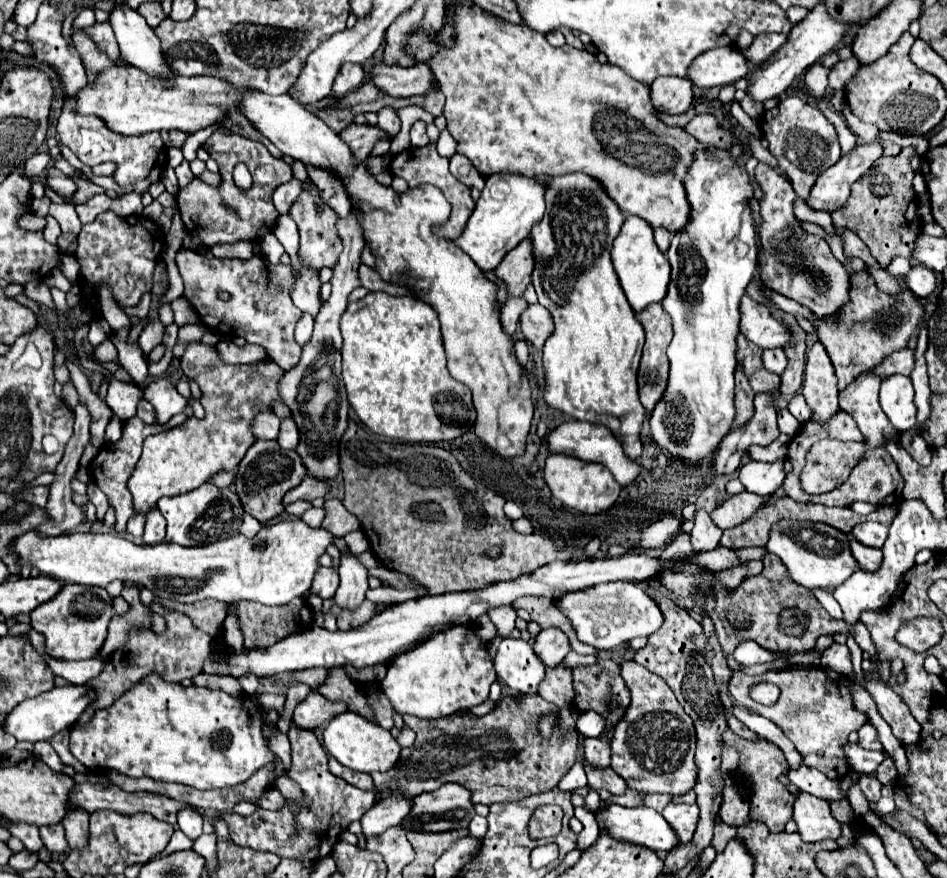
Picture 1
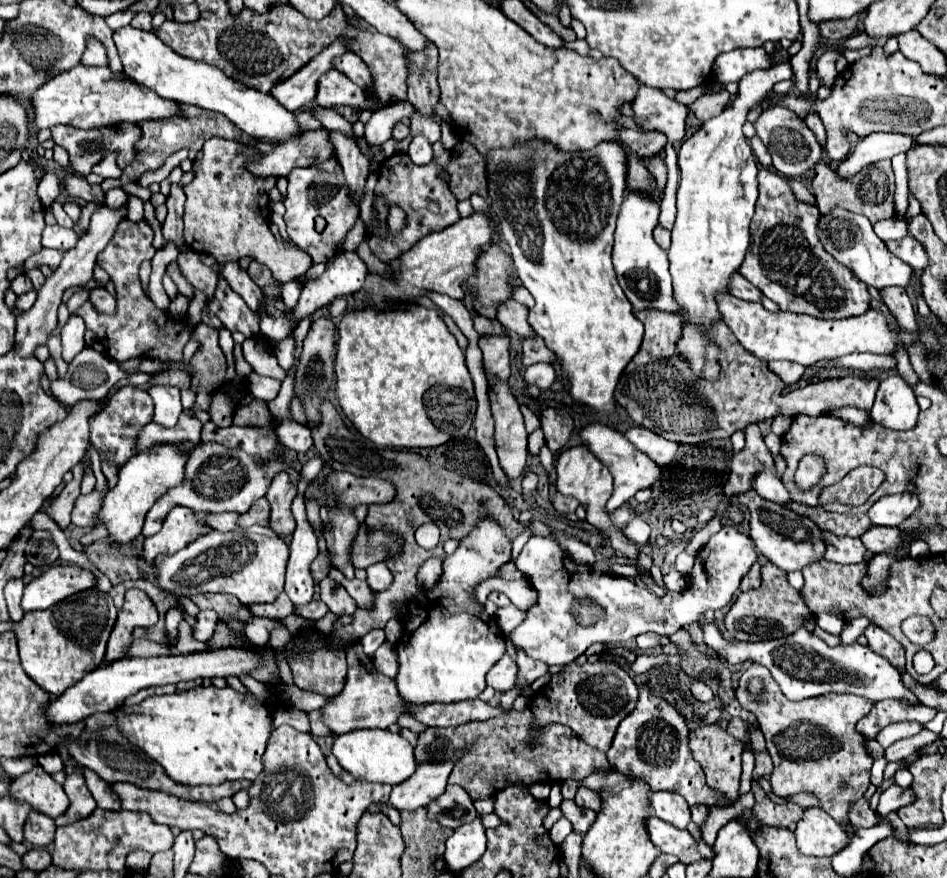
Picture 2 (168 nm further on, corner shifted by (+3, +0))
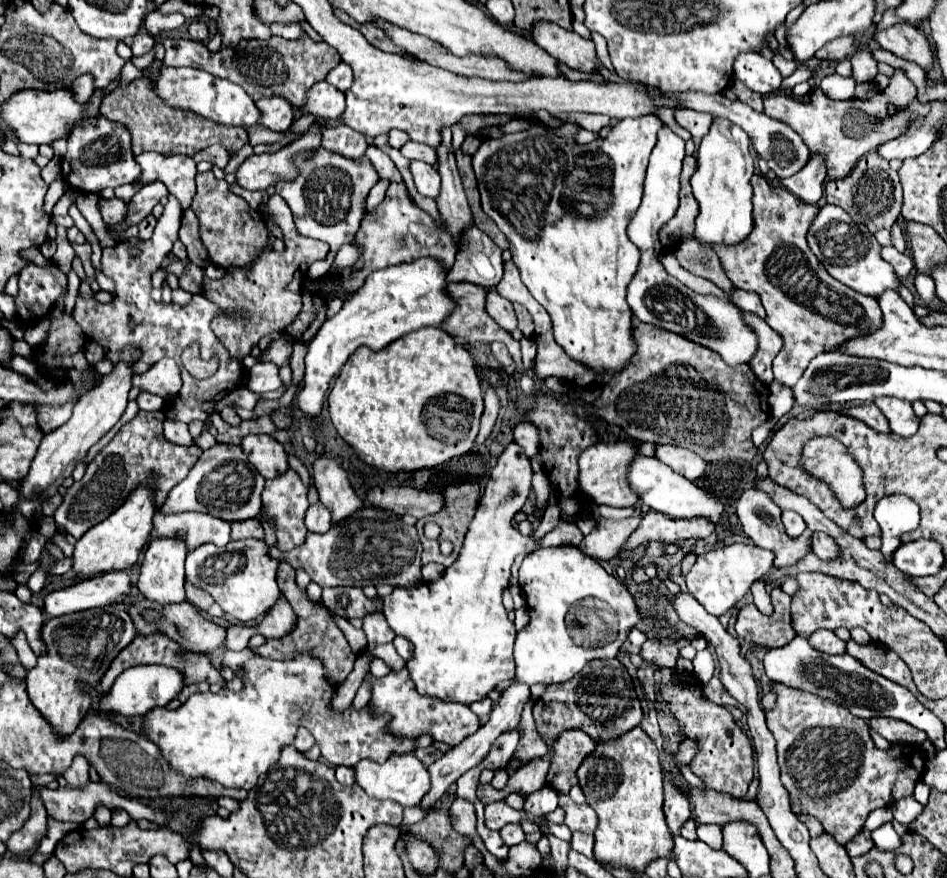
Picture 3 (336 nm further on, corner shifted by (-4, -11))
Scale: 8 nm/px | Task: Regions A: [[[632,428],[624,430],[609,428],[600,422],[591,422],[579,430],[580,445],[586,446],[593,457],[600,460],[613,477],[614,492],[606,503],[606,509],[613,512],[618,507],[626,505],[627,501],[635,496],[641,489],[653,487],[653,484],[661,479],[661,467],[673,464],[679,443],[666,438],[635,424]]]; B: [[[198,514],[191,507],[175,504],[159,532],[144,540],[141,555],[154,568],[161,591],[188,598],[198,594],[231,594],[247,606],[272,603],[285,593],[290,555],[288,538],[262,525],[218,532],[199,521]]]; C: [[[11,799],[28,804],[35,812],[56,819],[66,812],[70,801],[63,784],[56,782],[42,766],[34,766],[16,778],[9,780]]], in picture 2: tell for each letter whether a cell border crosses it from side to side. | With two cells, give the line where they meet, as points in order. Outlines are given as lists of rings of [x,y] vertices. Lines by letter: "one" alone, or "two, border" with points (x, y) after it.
A: two, border (623, 430), (623, 435), (660, 467)
B: two, border (215, 531), (200, 535), (177, 551), (161, 552), (151, 563)
C: one

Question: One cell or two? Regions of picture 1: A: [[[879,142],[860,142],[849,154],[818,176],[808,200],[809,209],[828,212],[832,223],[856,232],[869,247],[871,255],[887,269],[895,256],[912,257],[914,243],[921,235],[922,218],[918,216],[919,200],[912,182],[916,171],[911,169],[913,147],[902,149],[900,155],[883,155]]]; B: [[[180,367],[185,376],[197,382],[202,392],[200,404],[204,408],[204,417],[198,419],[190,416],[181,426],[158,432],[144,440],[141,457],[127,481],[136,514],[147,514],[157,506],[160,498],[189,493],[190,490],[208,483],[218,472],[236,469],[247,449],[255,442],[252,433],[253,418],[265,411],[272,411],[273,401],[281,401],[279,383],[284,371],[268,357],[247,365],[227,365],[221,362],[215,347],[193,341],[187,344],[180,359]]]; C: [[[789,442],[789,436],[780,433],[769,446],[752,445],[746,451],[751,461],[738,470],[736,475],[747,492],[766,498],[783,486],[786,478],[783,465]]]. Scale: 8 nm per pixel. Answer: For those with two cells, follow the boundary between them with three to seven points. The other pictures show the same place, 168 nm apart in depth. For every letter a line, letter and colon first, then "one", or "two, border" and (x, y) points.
A: two, border (883, 156), (879, 157), (860, 176), (850, 187), (849, 195), (845, 201), (830, 213)
B: one
C: two, border (751, 459), (763, 461), (783, 459)

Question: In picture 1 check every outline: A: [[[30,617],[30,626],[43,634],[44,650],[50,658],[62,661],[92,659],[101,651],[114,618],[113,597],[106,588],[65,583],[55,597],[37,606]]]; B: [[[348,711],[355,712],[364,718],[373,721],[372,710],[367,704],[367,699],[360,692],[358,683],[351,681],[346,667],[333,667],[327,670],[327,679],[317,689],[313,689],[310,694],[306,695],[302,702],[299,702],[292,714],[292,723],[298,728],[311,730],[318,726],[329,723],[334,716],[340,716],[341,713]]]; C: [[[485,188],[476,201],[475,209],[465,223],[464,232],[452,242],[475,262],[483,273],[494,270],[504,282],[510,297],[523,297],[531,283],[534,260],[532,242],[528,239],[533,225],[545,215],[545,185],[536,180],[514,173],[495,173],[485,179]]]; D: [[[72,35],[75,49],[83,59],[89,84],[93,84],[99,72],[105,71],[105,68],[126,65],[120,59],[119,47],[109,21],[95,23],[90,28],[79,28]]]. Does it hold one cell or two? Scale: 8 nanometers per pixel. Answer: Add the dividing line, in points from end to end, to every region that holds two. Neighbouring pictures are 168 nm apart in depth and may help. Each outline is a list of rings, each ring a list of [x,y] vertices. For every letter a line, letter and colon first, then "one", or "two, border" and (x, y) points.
A: one
B: two, border (315, 689), (328, 699), (342, 699), (350, 710)
C: two, border (527, 238), (522, 239), (510, 250), (494, 269)
D: two, border (78, 31), (83, 30), (111, 60), (119, 60)

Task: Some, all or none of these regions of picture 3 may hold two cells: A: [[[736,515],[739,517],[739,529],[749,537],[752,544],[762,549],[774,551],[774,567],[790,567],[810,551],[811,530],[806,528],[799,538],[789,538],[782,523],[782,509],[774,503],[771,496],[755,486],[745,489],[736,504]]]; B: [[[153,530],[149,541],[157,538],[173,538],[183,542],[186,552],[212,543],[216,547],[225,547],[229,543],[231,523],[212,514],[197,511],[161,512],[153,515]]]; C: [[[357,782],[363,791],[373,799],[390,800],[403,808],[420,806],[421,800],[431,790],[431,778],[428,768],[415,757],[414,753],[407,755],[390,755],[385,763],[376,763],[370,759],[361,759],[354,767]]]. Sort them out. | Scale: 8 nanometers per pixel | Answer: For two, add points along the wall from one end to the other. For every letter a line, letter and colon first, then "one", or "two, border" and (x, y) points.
A: one
B: one
C: one

